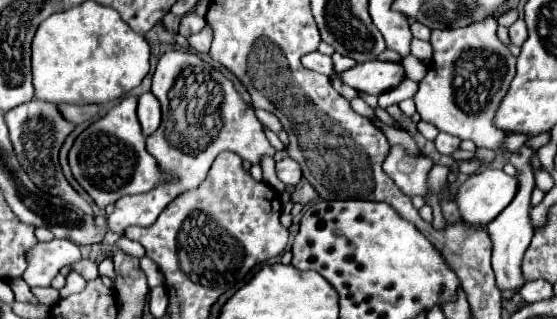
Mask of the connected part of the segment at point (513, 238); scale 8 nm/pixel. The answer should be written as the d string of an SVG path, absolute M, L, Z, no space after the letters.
M524 146L518 150L518 154L512 154L510 162L520 170L520 176L518 176L518 184L520 184L518 186L518 194L512 200L512 204L508 208L504 208L502 214L488 224L488 234L490 234L492 244L494 244L492 270L496 274L496 286L502 292L506 292L506 290L518 292L524 286L524 276L522 276L520 264L522 264L524 250L530 246L530 240L532 240L532 226L530 226L530 216L528 216L530 194L534 190L534 174L532 174L532 168L530 168L532 154L534 154L534 150L524 148Z

